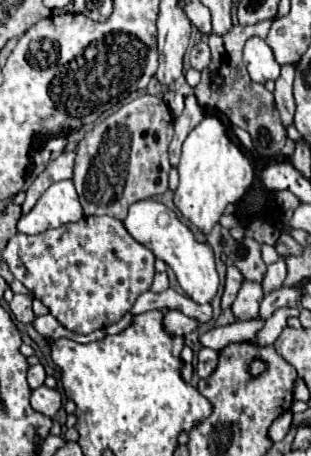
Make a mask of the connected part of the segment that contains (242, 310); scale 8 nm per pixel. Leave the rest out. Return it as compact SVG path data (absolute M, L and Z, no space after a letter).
M242 281L242 287L238 291L238 297L232 303L234 317L240 319L240 321L254 319L258 315L258 307L260 307L262 297L264 297L264 291L262 291L262 285L260 283Z

